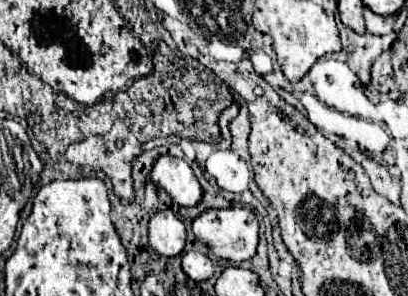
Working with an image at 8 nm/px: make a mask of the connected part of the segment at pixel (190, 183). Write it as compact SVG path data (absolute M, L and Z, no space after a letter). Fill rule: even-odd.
M157 156L149 178L157 182L179 206L195 206L201 200L201 186L183 158Z

